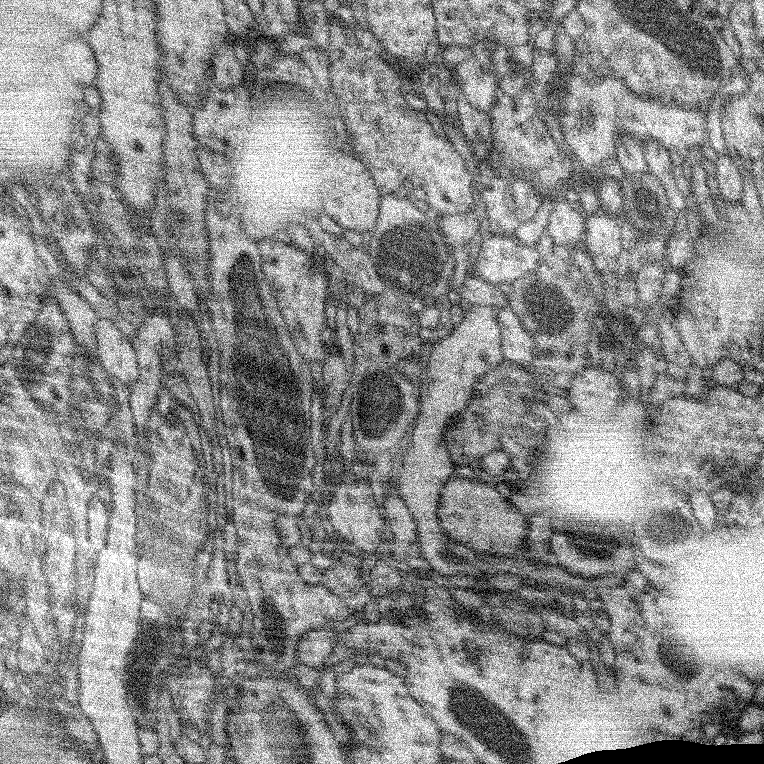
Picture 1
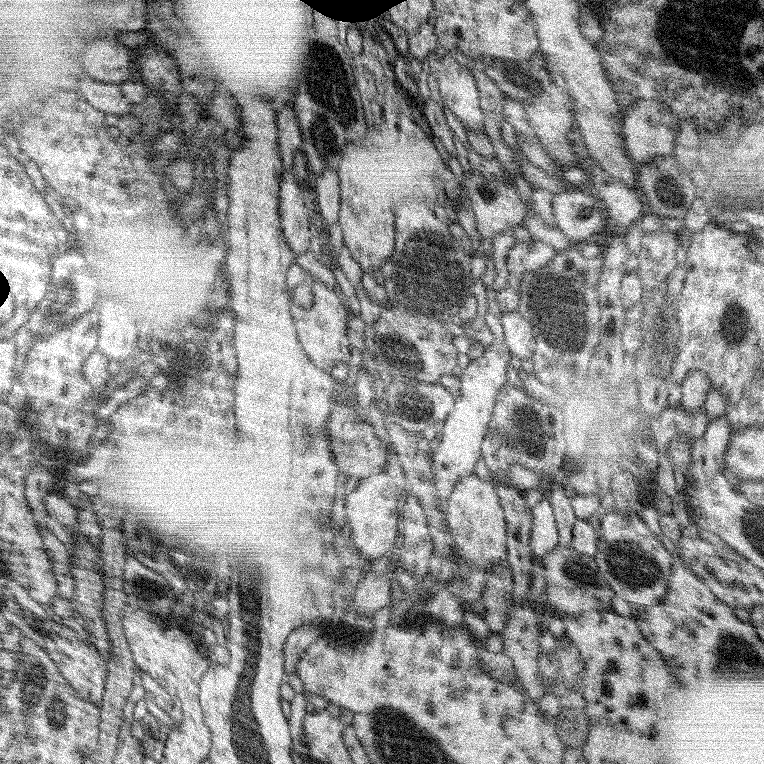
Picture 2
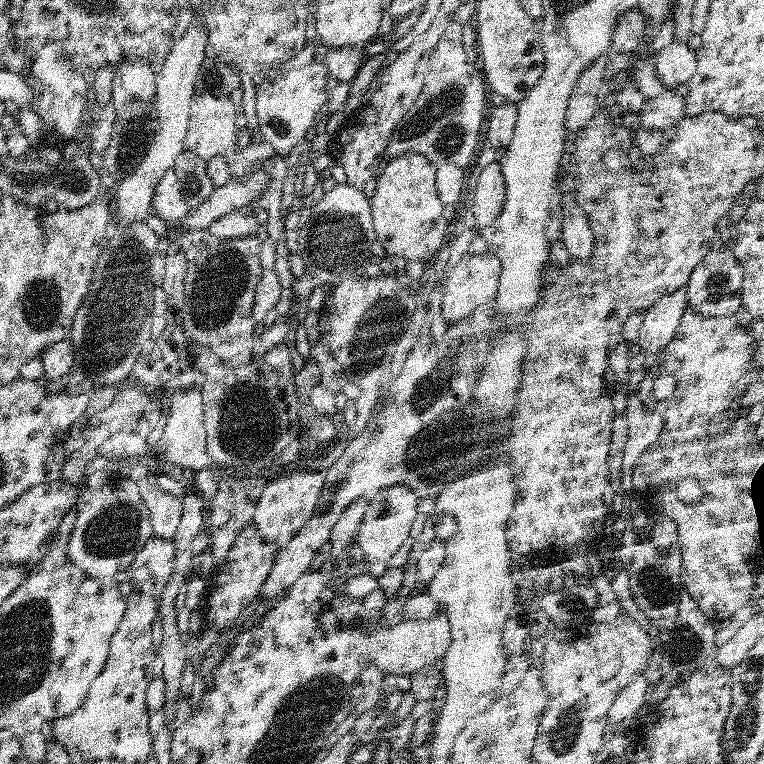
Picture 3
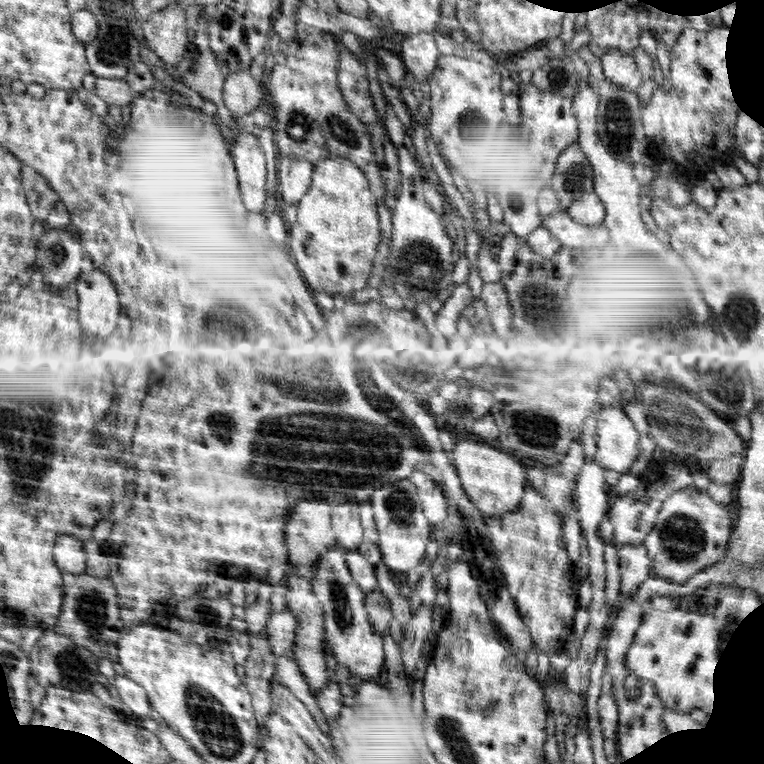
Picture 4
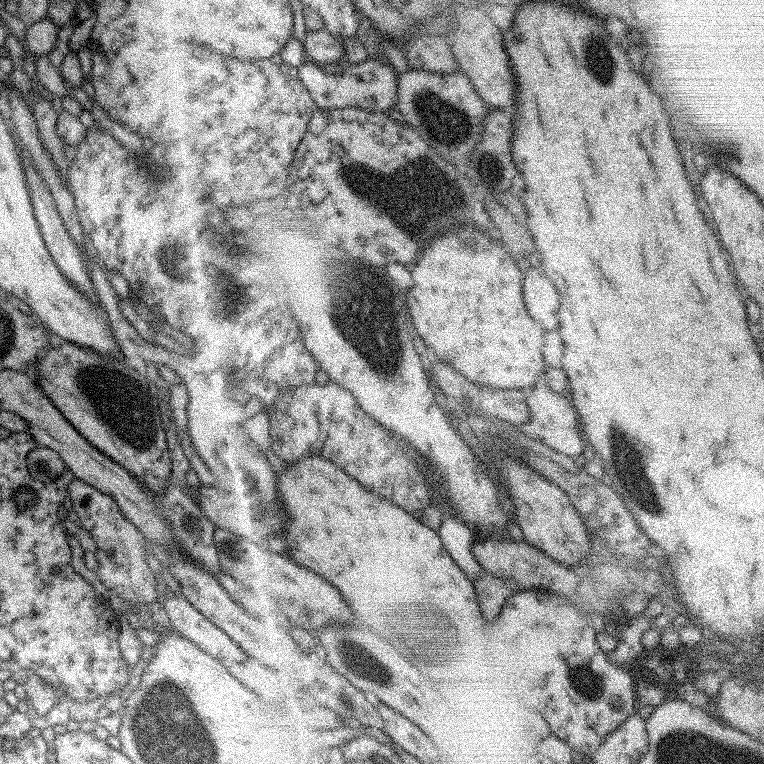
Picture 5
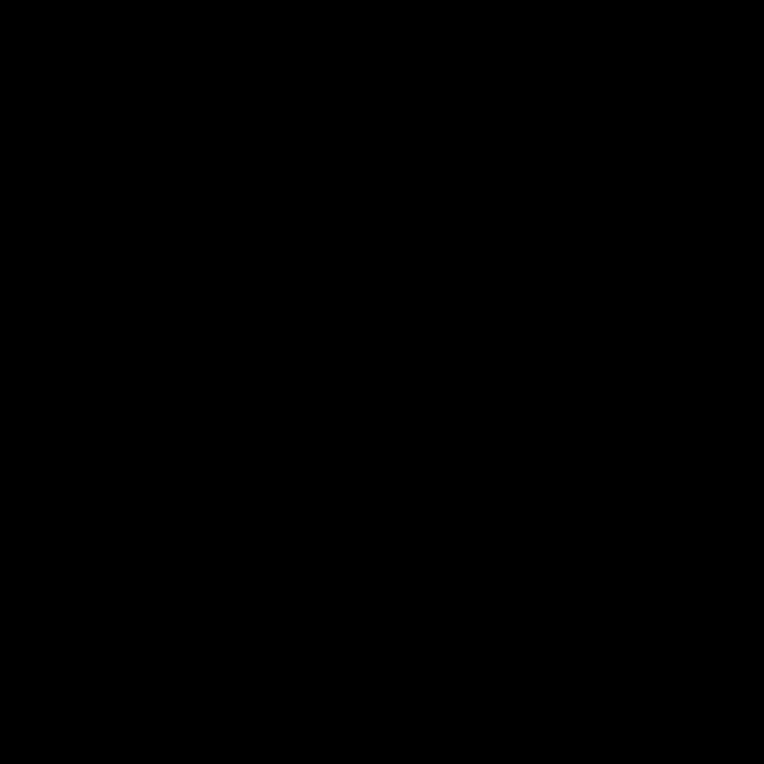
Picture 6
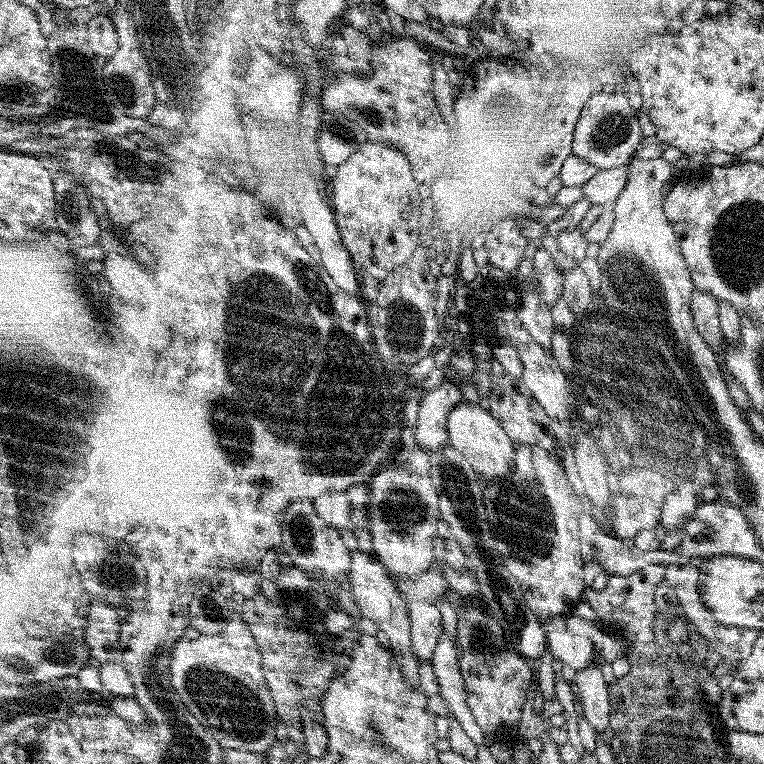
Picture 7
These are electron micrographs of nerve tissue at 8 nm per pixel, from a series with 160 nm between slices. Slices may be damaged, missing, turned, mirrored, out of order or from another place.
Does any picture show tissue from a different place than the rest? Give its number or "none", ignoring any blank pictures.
5

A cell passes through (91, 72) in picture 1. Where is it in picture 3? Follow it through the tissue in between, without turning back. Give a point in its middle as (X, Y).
(673, 66)

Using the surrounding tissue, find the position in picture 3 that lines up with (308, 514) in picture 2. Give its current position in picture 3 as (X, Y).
(452, 513)

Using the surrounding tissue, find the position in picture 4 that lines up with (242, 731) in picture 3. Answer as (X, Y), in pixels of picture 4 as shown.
(513, 760)

